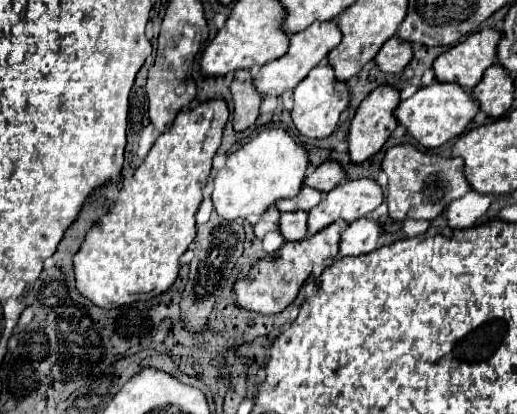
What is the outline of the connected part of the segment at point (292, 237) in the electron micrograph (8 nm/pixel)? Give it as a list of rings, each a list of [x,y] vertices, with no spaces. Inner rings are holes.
[[[306,211],[282,213],[280,215],[280,233],[286,241],[302,241],[308,235],[306,229]]]

